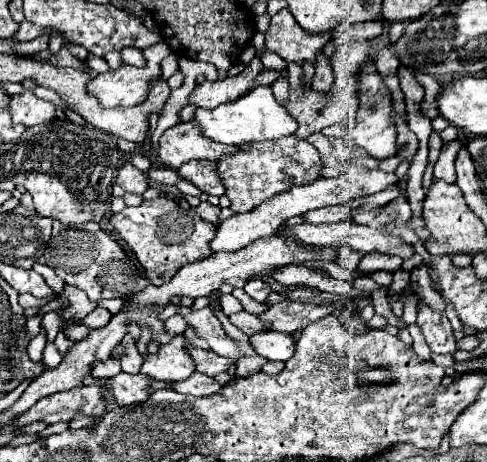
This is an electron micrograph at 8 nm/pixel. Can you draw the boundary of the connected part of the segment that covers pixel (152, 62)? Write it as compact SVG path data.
M161 40L151 47L143 49L143 57L148 62L147 66L137 69L137 67L131 67L131 65L123 65L115 71L101 73L95 79L91 79L89 93L95 95L103 107L133 107L133 105L139 105L147 99L149 87L161 79L161 62L171 52L171 47L167 45L165 40Z

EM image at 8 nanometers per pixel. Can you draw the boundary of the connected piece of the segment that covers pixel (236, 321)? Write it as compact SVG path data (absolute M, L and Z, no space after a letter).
M241 311L237 315L231 315L229 321L249 337L255 335L255 333L261 333L261 331L271 331L271 325L267 325L265 321L259 321L257 317L253 317L253 315L245 313L245 311Z

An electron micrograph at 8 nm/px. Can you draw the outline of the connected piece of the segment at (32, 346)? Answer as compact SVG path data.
M41 329L41 333L39 333L35 339L31 339L27 347L27 353L32 361L39 362L42 360L45 343L47 343L47 337L45 337L45 333L43 333L43 329Z

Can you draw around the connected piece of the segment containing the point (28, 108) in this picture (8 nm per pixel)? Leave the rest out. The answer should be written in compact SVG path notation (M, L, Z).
M31 91L19 95L19 103L11 103L9 111L13 115L13 123L21 123L25 127L45 125L55 117L55 105L37 99Z

